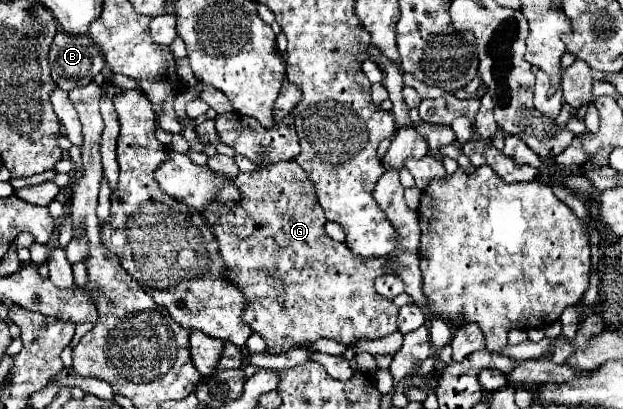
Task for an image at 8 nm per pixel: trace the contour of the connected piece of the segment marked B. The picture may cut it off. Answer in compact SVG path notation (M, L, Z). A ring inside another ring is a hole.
M57 32L55 40L51 44L51 50L49 50L49 66L51 66L51 74L55 80L57 78L83 80L83 78L95 78L103 70L105 60L103 60L101 50L91 42L91 38L87 34L73 36L73 34Z

